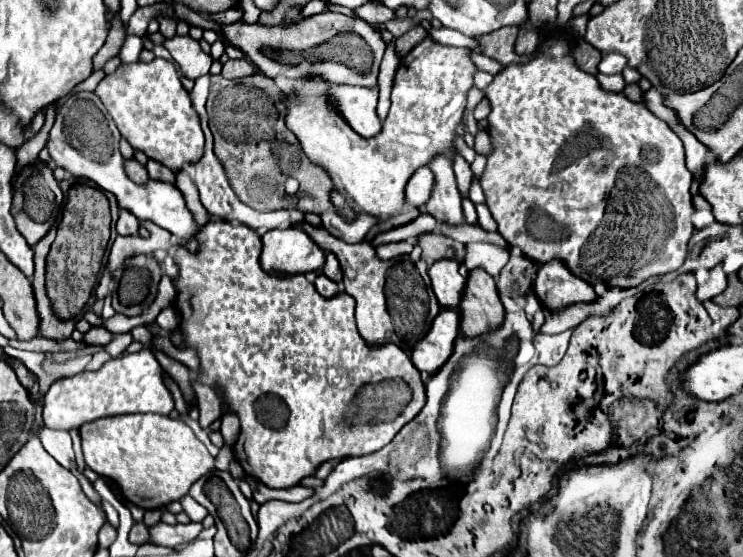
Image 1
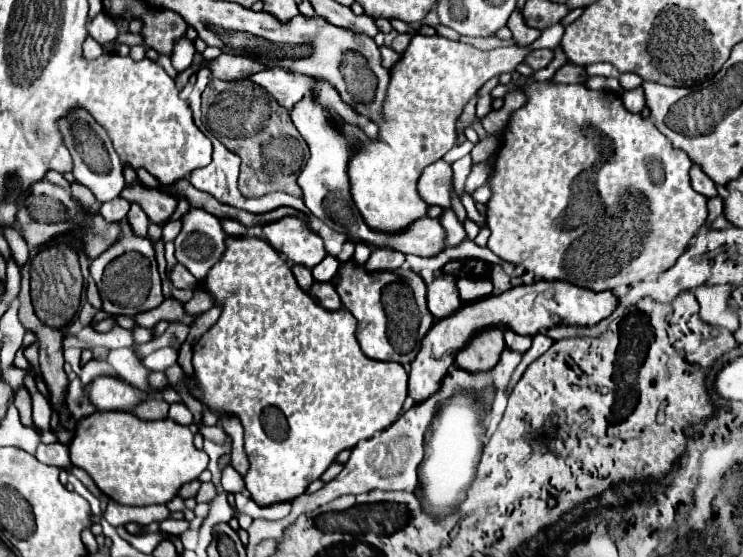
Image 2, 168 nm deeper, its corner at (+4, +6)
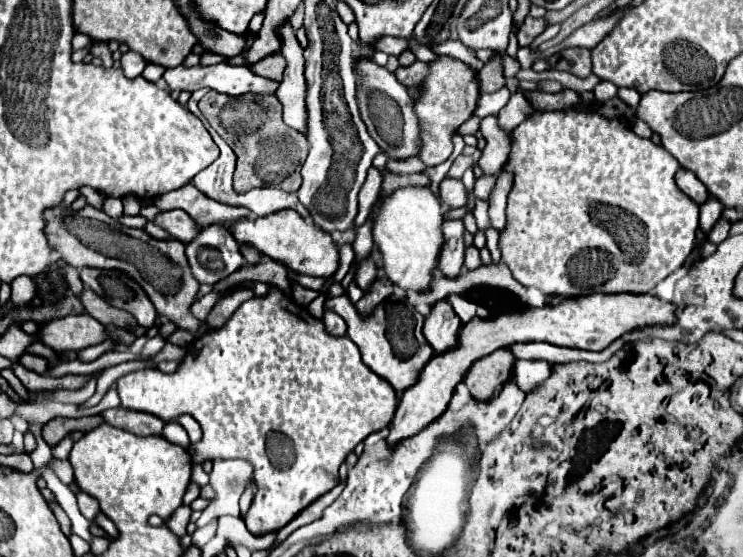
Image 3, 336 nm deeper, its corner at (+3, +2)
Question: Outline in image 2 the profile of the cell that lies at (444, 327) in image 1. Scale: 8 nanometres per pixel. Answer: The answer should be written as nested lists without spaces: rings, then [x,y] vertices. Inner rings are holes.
[[[536,281],[532,285],[518,285],[502,295],[490,295],[482,301],[472,301],[462,305],[458,311],[448,315],[446,319],[436,321],[426,337],[422,339],[422,347],[416,359],[410,363],[410,379],[408,379],[408,395],[414,397],[416,403],[434,395],[440,387],[440,379],[454,365],[456,351],[468,343],[472,331],[480,327],[488,327],[488,323],[504,323],[512,331],[520,335],[536,335],[540,329],[552,329],[556,325],[594,325],[608,317],[616,309],[616,297],[610,291],[596,293],[584,287],[576,287],[566,281]],[[546,291],[552,291],[550,297],[544,297]]]

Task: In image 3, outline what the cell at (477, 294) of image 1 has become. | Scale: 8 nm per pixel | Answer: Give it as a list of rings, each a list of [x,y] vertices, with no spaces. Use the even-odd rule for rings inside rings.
[[[509,349],[495,351],[485,359],[479,359],[465,375],[465,385],[477,401],[489,401],[501,385],[505,385],[515,369],[515,355]]]

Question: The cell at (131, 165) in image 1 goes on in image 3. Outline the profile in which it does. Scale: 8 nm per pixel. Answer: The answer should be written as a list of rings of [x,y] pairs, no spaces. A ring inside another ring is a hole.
[[[173,209],[173,211],[161,213],[155,219],[155,223],[159,227],[167,229],[171,233],[171,237],[175,237],[179,241],[185,241],[185,243],[191,243],[199,235],[199,231],[201,231],[201,227],[181,209]]]

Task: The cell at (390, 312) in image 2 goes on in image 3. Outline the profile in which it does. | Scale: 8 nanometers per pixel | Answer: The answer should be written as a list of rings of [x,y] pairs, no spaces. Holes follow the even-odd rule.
[[[347,295],[327,297],[325,309],[331,309],[343,317],[343,321],[347,323],[347,337],[359,347],[363,363],[373,373],[377,373],[381,379],[385,379],[397,393],[415,385],[423,367],[433,357],[433,351],[429,351],[429,343],[425,343],[425,339],[423,339],[423,345],[419,343],[419,353],[417,353],[415,319],[413,319],[413,313],[409,309],[405,309],[403,303],[385,301],[373,311],[373,315],[369,315],[365,319],[361,319],[361,315],[357,315],[355,305],[349,301]]]

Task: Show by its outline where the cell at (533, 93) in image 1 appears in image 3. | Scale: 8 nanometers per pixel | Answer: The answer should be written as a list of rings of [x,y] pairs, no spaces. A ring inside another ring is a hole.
[[[535,111],[535,119],[525,119],[513,133],[511,133],[511,153],[507,161],[507,171],[513,173],[513,189],[509,193],[507,203],[507,227],[501,233],[499,245],[503,253],[505,265],[511,269],[513,277],[525,287],[537,287],[545,295],[557,297],[581,297],[591,293],[649,293],[659,281],[671,275],[677,267],[685,263],[689,253],[695,247],[695,231],[699,227],[699,207],[693,203],[677,185],[675,173],[679,163],[661,147],[655,145],[651,139],[643,139],[631,131],[629,125],[617,119],[605,119],[597,111]]]

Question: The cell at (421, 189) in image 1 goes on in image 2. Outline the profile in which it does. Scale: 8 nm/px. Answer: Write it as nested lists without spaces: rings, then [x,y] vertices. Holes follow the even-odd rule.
[[[446,161],[428,165],[418,179],[418,195],[428,205],[450,207],[450,185],[452,185],[452,167]]]

